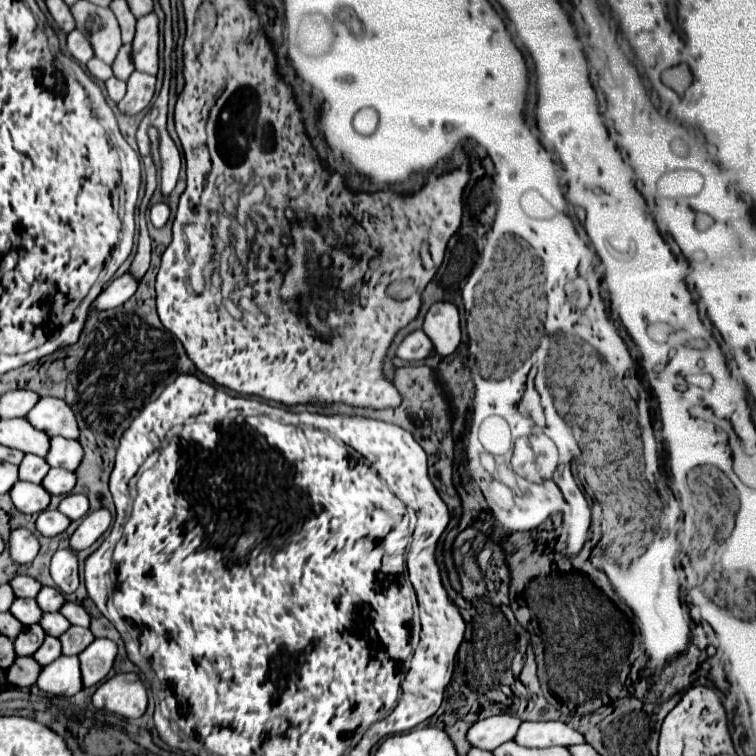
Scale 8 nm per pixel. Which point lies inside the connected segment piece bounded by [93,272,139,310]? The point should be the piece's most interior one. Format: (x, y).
(121, 289)

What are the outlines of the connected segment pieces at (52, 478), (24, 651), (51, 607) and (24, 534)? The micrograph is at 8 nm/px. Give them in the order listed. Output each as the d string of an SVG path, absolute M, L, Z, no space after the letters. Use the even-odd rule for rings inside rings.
M51 468L41 484L51 494L69 494L77 484L77 476L75 472L65 468Z
M39 624L33 626L25 626L23 632L15 638L15 652L17 656L33 656L39 648L39 644L43 644L45 640L45 632Z
M43 586L37 596L37 604L43 612L59 612L59 608L65 604L65 596L57 588Z
M17 528L11 532L11 540L9 540L9 550L11 550L11 558L17 564L27 564L33 562L35 556L39 554L39 540L35 534L31 534L27 528Z

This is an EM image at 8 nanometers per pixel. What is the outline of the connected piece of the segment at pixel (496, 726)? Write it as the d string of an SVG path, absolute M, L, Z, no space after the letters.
M499 714L499 716L491 716L485 720L475 722L469 732L467 732L467 740L483 750L495 750L497 746L509 742L515 738L515 732L519 730L519 724L523 720L509 716L509 714Z

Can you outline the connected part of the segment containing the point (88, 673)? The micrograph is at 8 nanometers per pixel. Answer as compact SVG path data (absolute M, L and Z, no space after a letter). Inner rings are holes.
M97 638L89 648L85 648L79 654L83 686L95 686L97 682L101 682L113 668L115 656L117 656L117 644L109 638Z

